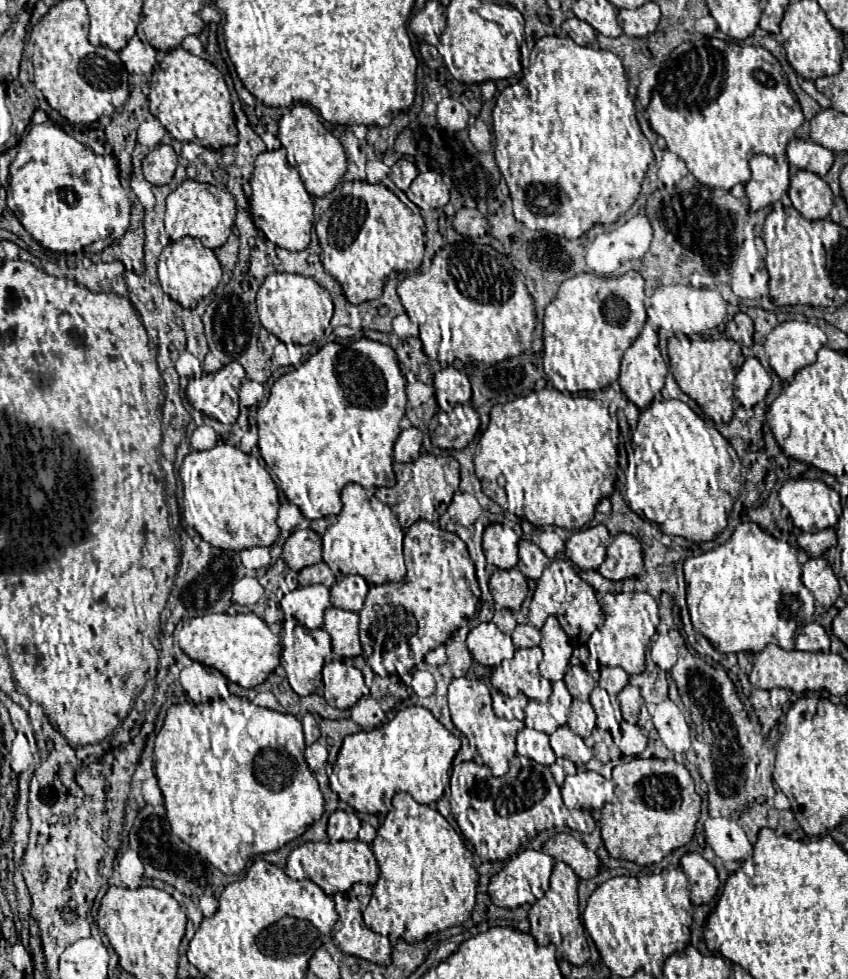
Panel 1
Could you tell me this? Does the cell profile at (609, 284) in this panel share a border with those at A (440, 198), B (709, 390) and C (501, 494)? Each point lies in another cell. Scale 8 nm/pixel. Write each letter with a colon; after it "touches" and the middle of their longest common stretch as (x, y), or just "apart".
A: apart
B: apart
C: touches (555, 388)

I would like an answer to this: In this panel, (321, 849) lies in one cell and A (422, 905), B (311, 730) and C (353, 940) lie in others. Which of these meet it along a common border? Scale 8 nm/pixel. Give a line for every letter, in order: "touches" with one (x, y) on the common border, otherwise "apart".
A: touches (377, 863)
B: apart
C: touches (352, 885)

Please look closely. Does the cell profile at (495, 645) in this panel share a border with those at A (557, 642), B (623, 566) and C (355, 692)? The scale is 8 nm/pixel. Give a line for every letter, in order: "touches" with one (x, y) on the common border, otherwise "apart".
A: apart
B: apart
C: apart

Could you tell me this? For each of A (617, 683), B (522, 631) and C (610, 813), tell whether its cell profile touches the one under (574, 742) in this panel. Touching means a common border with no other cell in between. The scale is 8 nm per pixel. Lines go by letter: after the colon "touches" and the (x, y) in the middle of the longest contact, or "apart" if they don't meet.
A: apart
B: apart
C: apart

